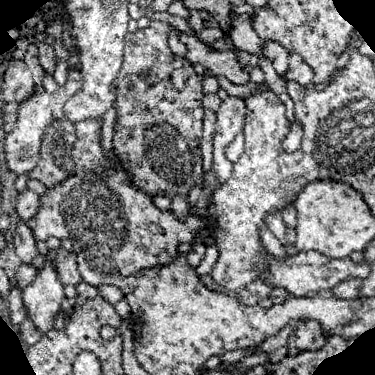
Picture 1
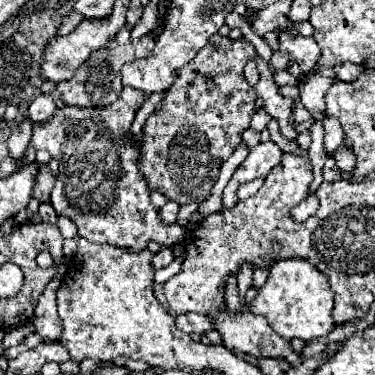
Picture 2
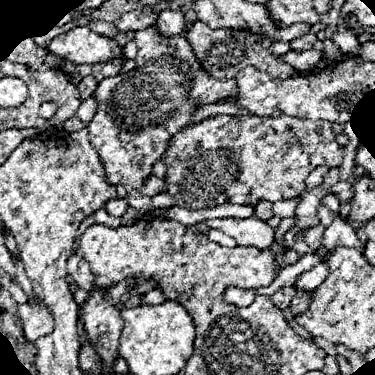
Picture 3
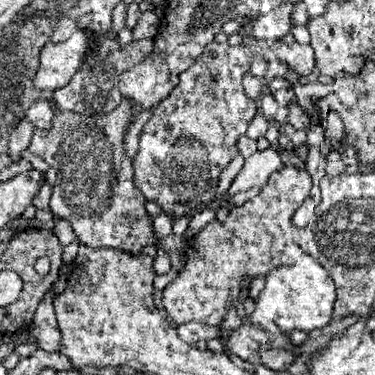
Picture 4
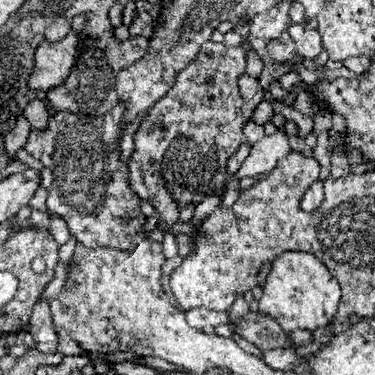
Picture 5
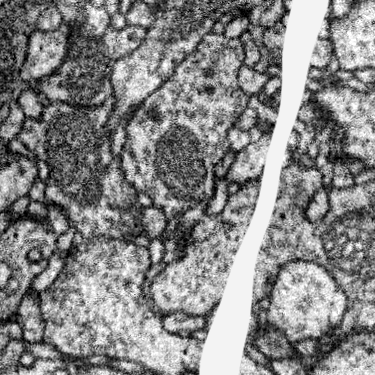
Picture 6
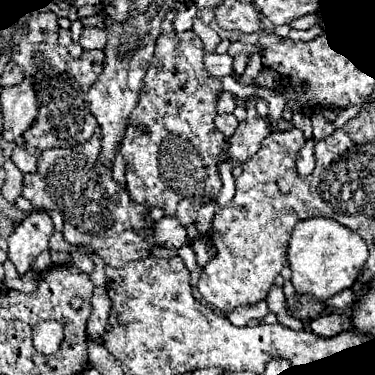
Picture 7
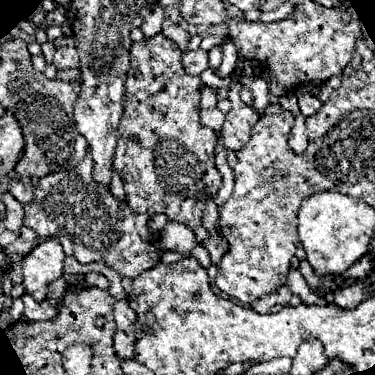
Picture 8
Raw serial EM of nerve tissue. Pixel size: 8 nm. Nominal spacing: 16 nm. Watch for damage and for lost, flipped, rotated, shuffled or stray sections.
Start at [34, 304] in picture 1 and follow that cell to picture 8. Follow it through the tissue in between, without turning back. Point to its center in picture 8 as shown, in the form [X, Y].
[44, 264]

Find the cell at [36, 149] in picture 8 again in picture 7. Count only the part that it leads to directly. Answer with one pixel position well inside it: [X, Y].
[66, 119]

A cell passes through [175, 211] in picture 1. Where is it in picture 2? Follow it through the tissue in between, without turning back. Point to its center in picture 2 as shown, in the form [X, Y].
[168, 215]

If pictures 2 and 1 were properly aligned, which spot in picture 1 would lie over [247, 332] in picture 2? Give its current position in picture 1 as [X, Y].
[307, 272]

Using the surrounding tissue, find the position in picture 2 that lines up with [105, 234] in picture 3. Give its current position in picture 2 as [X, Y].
[179, 282]

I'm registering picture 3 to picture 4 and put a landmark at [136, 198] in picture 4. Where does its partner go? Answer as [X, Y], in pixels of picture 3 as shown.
[156, 149]

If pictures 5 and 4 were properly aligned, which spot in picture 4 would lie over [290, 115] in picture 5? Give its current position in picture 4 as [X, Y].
[282, 130]

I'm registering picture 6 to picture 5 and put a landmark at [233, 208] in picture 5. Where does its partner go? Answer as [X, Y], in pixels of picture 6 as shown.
[221, 215]

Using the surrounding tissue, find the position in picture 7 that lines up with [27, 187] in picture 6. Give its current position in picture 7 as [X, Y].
[44, 241]

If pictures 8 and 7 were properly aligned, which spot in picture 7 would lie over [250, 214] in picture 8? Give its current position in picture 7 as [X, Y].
[244, 225]

